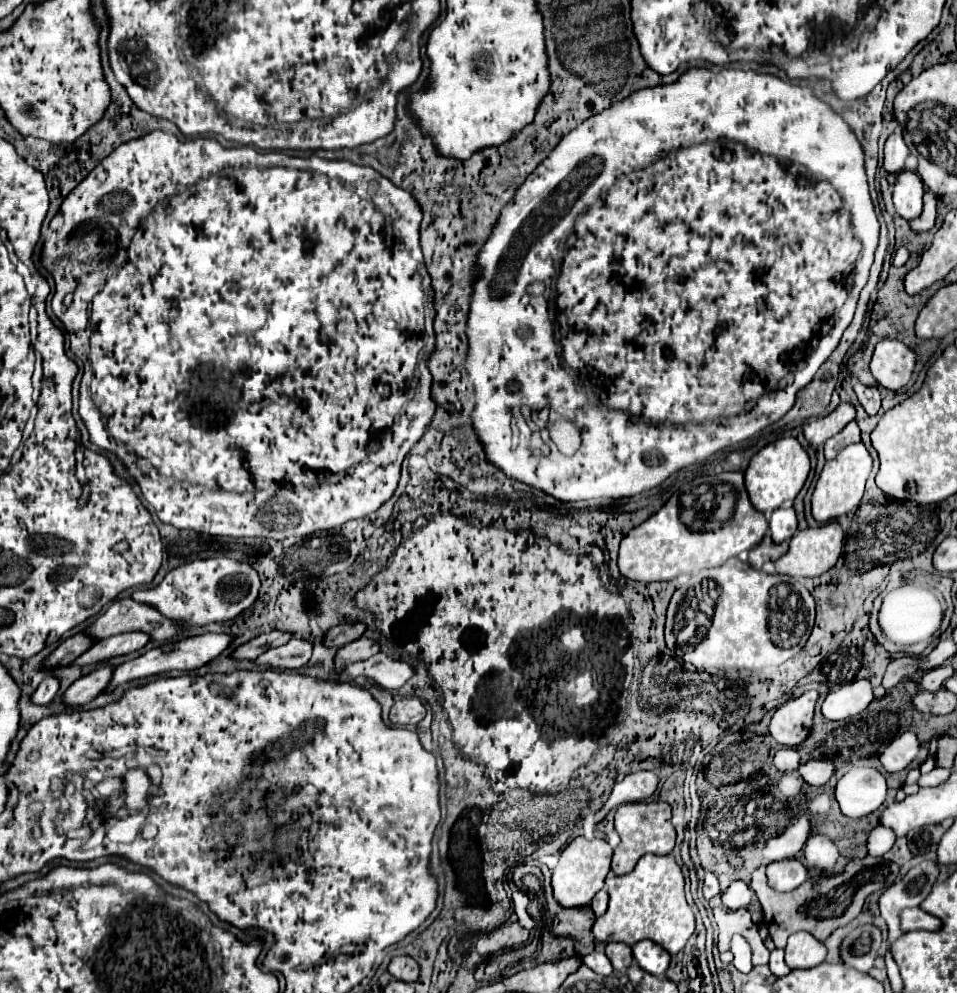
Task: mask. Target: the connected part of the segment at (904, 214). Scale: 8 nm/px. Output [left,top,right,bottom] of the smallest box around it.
[892,171,924,221]

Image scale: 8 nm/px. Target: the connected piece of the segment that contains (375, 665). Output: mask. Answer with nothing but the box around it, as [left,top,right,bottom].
[352,653,414,689]

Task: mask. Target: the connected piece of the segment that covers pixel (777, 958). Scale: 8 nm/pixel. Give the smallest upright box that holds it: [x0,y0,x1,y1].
[768,949,790,977]

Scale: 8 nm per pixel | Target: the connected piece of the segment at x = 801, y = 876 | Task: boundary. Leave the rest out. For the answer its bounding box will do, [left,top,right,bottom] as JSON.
[766,859,808,891]

